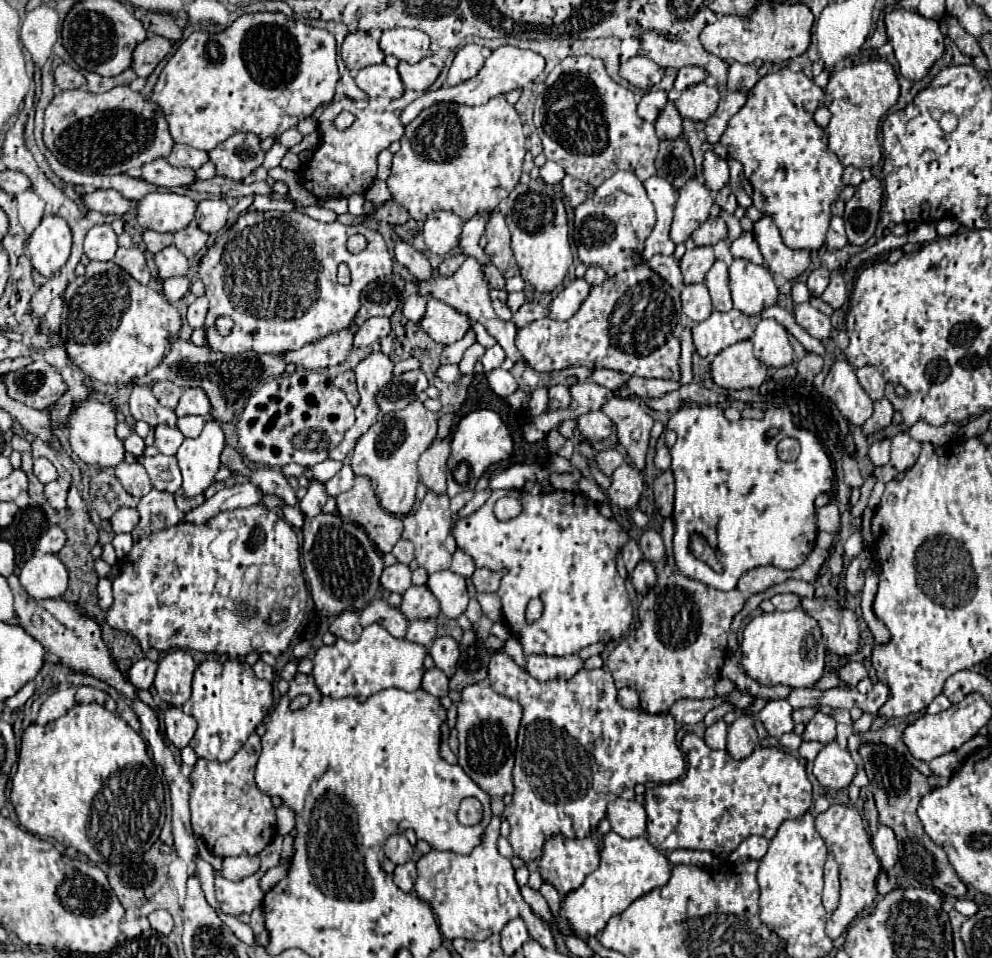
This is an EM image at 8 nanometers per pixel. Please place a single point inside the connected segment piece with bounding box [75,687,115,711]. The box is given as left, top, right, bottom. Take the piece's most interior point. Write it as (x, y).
(85, 694)

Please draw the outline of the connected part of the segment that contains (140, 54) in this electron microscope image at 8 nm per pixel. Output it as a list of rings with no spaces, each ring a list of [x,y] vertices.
[[[149,35],[145,41],[141,41],[133,49],[133,71],[139,77],[149,77],[153,69],[159,65],[159,61],[171,51],[171,43],[165,37],[159,35]]]

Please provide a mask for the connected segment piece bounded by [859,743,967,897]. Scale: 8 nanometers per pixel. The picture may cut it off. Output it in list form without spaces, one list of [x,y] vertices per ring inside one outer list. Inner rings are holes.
[[[861,745],[859,755],[863,759],[867,777],[869,777],[869,787],[877,803],[879,811],[879,823],[891,827],[897,835],[899,841],[899,857],[903,863],[903,869],[919,881],[923,887],[931,887],[935,891],[941,891],[951,897],[963,897],[967,893],[967,887],[961,883],[961,879],[955,875],[945,851],[935,845],[929,835],[923,831],[923,825],[917,817],[917,807],[919,801],[931,791],[929,779],[921,775],[917,769],[913,769],[903,755],[899,755],[895,749],[887,745]]]

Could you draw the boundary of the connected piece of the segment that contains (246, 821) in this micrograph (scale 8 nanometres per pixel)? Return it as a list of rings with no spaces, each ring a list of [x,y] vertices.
[[[253,733],[247,743],[235,753],[231,761],[219,763],[219,761],[207,761],[199,759],[197,765],[191,771],[191,825],[197,835],[201,835],[209,847],[209,851],[217,857],[233,857],[233,855],[259,855],[275,837],[277,831],[277,819],[275,819],[275,807],[271,803],[271,797],[265,795],[257,785],[255,785],[255,765],[261,753],[261,741],[259,735]]]

